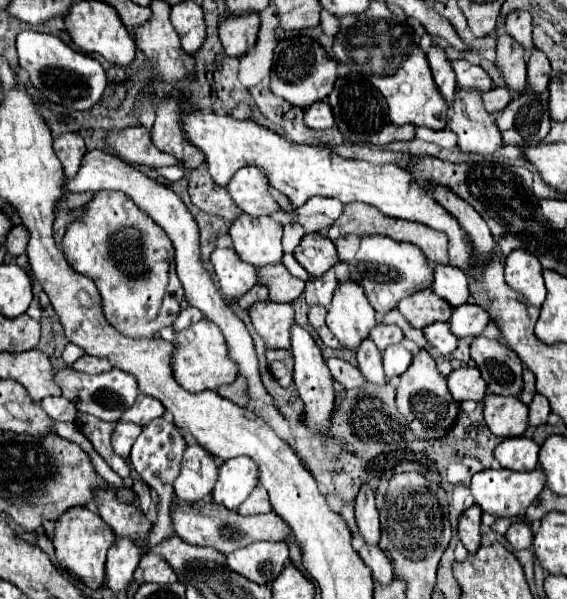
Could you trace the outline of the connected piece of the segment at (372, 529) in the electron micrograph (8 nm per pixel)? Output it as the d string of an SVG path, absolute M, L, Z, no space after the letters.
M363 484L357 500L355 500L355 516L357 516L357 526L359 534L363 536L365 542L377 544L379 542L379 512L375 506L375 490L369 484Z

